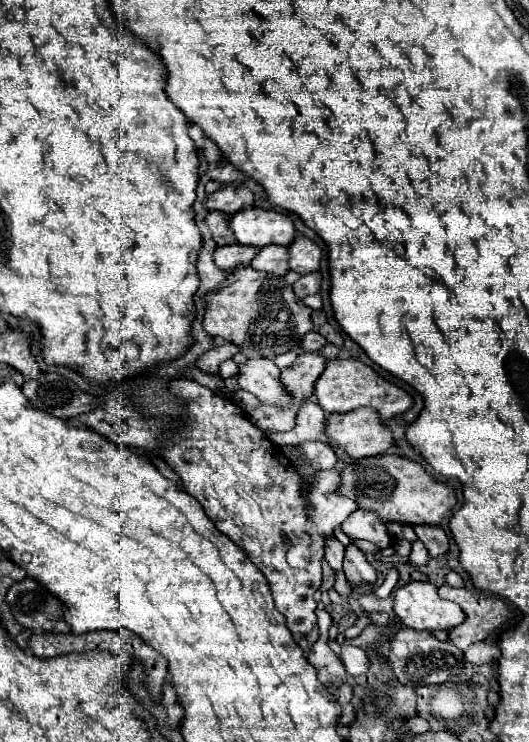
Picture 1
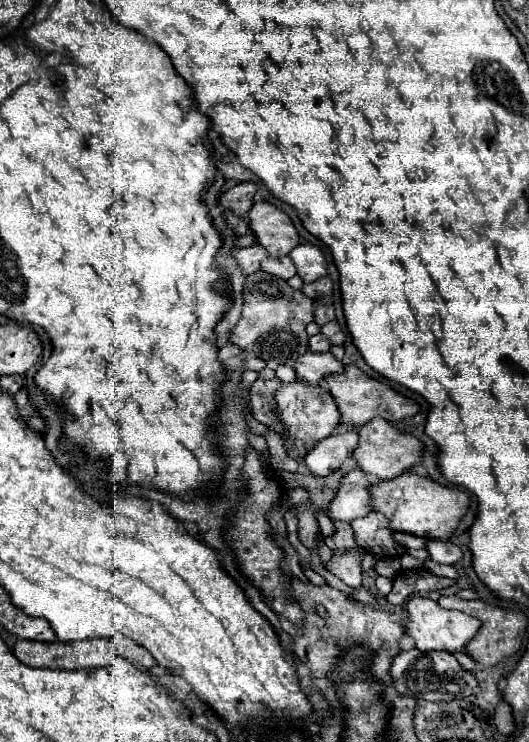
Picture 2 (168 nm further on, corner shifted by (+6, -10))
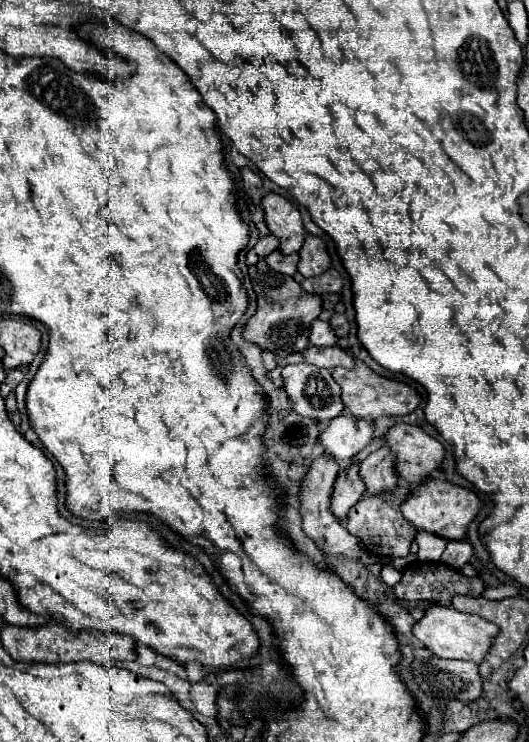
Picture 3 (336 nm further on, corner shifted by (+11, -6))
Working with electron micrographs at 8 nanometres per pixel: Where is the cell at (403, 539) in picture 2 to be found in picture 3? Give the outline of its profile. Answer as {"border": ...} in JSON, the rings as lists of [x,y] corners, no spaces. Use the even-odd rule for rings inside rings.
{"border":[[[418,530],[414,540],[420,546],[418,560],[424,560],[424,562],[438,562],[442,552],[444,552],[444,548],[446,548],[446,544],[448,544],[446,538],[430,534],[430,532],[424,532],[424,530]]]}

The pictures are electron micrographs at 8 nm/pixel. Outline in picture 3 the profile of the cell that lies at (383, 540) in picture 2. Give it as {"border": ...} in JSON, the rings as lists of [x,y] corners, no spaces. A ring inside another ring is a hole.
{"border":[[[394,488],[392,492],[386,492],[384,496],[376,496],[376,500],[362,498],[360,502],[354,504],[352,512],[348,514],[346,530],[350,530],[350,534],[362,538],[366,550],[376,556],[406,558],[410,554],[410,542],[414,540],[414,534],[416,534],[416,528],[410,526],[398,512],[398,506],[400,506],[400,502],[404,502],[406,494],[408,494],[406,488]]]}

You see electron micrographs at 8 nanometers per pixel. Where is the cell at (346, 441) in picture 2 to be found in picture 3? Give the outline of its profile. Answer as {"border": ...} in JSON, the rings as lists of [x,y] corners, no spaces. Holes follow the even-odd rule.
{"border":[[[340,414],[330,420],[330,424],[320,432],[318,442],[324,454],[340,464],[346,464],[354,454],[358,454],[372,438],[374,426],[366,420],[356,420],[352,416]]]}

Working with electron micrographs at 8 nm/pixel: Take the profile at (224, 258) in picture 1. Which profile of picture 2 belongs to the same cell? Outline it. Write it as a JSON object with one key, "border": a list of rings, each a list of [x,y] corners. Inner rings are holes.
{"border":[[[253,244],[249,248],[239,248],[235,254],[233,254],[237,260],[239,260],[239,266],[245,274],[253,274],[261,268],[261,262],[269,256],[265,252],[265,248],[261,248],[259,244]]]}

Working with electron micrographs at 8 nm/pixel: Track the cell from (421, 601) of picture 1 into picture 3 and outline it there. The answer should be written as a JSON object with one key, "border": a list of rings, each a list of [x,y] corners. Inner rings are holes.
{"border":[[[440,604],[428,606],[422,620],[418,620],[412,628],[412,634],[438,658],[470,660],[470,662],[476,662],[476,664],[480,664],[484,660],[496,632],[498,632],[496,624],[484,620],[482,616],[460,614],[452,606],[440,606]]]}

